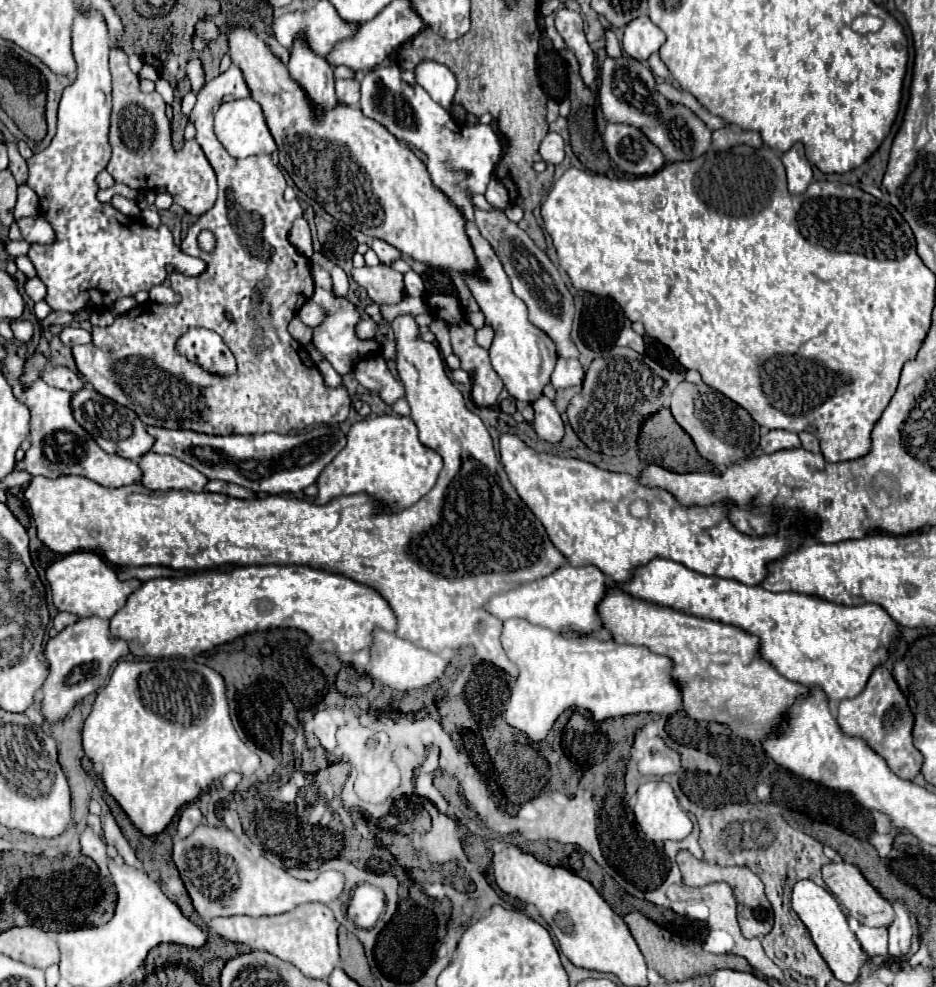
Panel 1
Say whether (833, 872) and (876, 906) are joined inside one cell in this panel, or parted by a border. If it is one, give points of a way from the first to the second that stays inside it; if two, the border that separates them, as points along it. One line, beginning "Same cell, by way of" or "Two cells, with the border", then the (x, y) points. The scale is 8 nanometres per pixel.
Same cell, by way of (857, 888)

